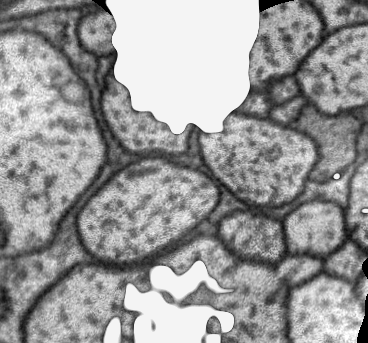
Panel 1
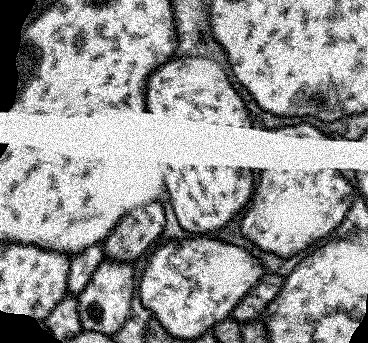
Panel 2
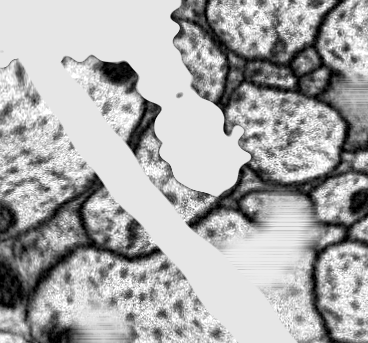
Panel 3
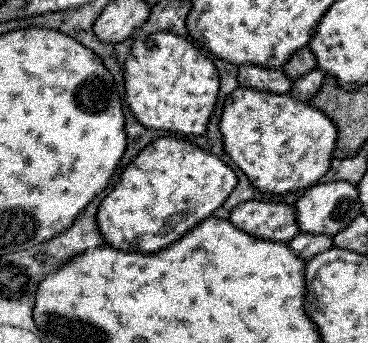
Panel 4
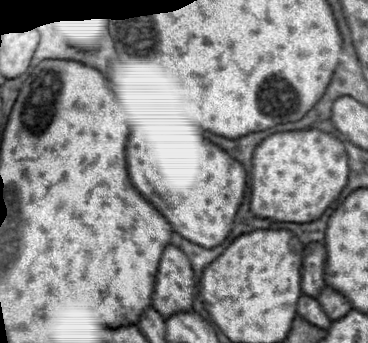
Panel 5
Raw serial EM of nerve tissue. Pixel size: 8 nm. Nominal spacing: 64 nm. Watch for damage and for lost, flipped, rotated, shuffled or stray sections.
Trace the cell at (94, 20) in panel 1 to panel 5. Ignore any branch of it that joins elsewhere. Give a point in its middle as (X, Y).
(356, 124)

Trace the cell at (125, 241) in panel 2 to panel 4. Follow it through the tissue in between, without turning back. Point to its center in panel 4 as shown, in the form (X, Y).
(274, 221)

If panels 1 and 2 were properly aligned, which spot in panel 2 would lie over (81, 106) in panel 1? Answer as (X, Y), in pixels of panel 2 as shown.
(316, 102)

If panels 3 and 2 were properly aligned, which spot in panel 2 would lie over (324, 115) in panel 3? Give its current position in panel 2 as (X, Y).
(189, 326)

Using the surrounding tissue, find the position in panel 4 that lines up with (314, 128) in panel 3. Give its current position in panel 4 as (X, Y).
(302, 135)

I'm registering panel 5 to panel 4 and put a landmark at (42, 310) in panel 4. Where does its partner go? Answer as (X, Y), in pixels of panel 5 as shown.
(57, 72)

